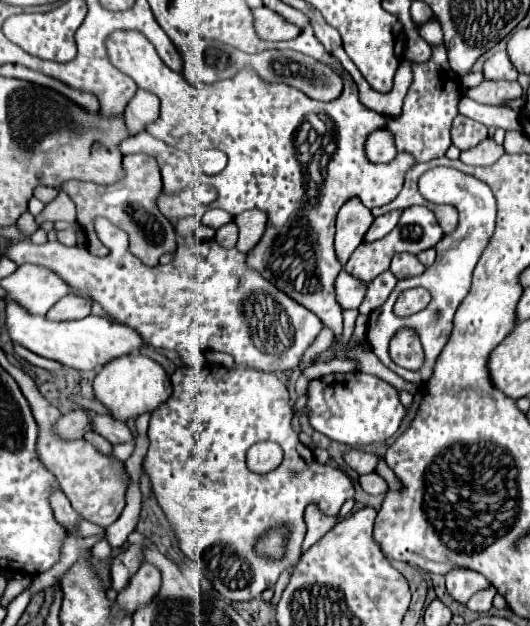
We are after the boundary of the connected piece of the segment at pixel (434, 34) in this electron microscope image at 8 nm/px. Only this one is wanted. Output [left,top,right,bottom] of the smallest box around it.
[418,16,442,46]

